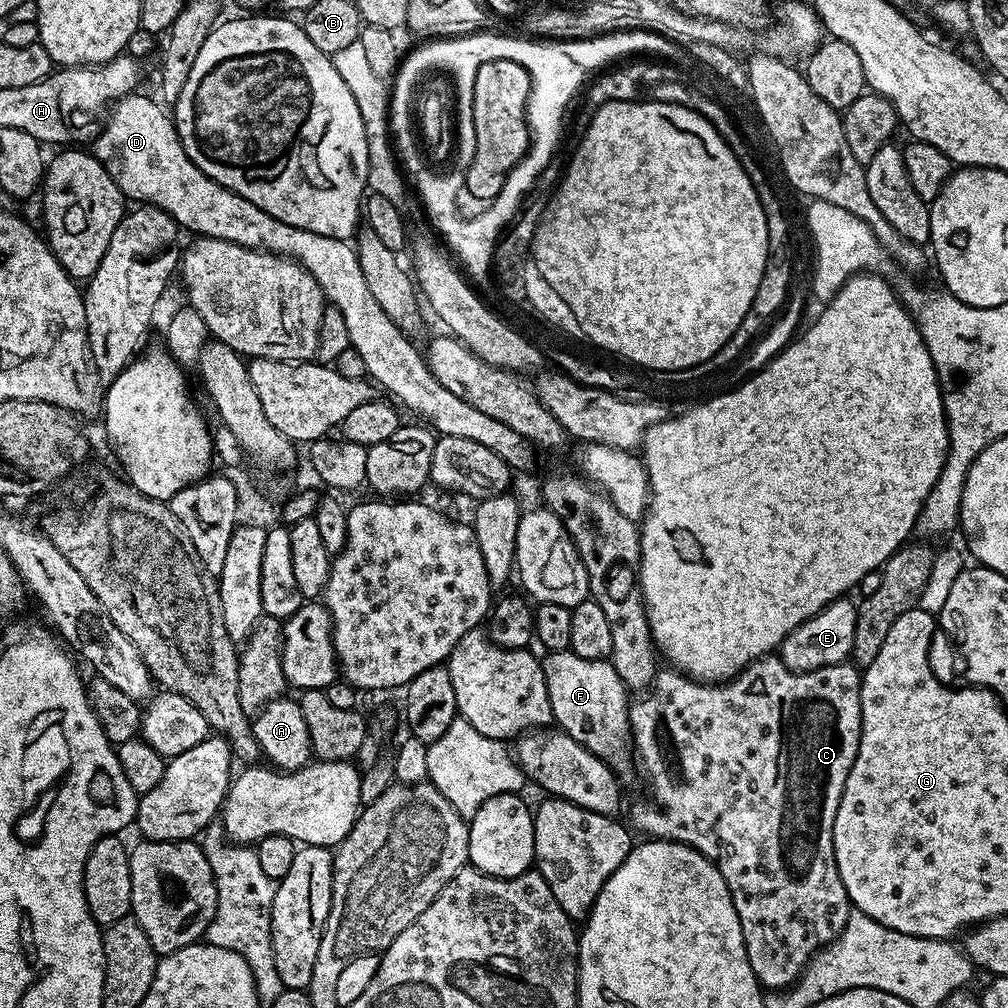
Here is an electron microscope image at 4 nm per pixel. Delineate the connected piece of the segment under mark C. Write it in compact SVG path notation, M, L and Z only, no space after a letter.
M769 654L762 657L761 660L755 660L753 664L743 668L731 680L719 683L709 684L693 680L691 676L684 675L683 672L675 670L657 671L655 680L650 685L650 691L640 701L633 703L628 709L628 717L632 723L632 747L635 755L640 755L640 764L644 767L644 772L648 775L648 784L652 787L652 796L656 800L652 800L649 804L636 804L632 808L632 824L631 827L637 833L641 832L641 837L651 838L653 840L673 840L679 844L690 846L711 862L714 867L722 874L722 878L726 878L726 886L732 895L734 902L734 910L738 910L738 918L742 922L742 938L746 942L746 954L750 958L750 970L754 970L754 974L758 978L758 982L765 989L768 990L783 990L792 987L793 984L799 980L804 973L804 968L812 961L812 957L820 951L821 948L831 944L832 941L837 940L842 934L842 930L846 926L850 915L850 901L846 894L846 886L842 886L842 878L836 869L836 859L834 858L834 818L838 814L838 802L842 798L842 790L846 786L846 778L850 774L850 766L854 766L854 758L858 754L858 746L860 745L860 678L862 675L861 669L855 663L845 662L842 664L831 664L830 666L822 666L818 670L810 670L809 672L791 672L786 665L784 665L779 658L779 655Z

